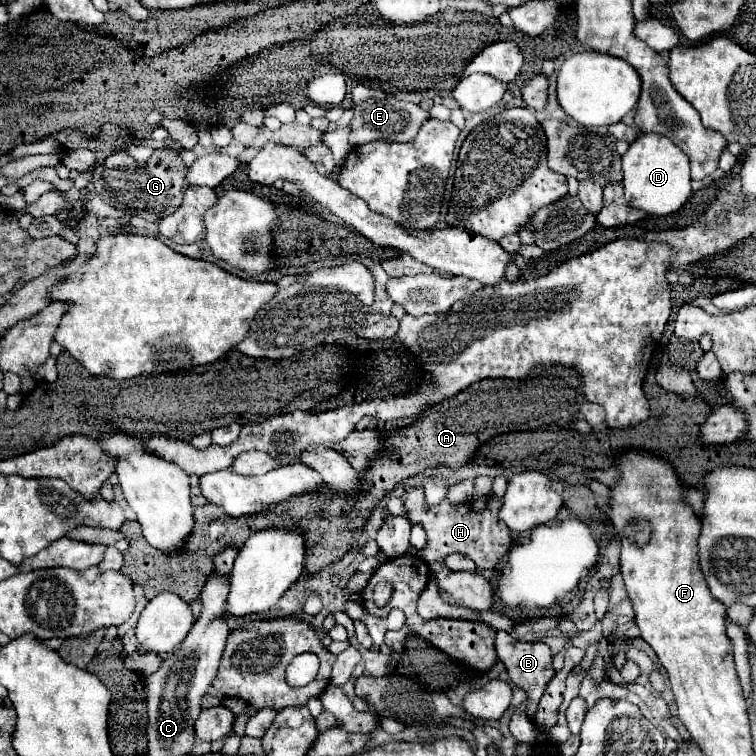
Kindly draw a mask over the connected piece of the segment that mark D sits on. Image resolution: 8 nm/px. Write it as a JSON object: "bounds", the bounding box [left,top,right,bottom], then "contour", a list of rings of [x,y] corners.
{"bounds":[622,133,692,217],"contour":[[[640,133],[636,141],[630,143],[628,151],[622,157],[622,173],[628,203],[656,217],[678,211],[692,193],[688,157],[668,137],[658,133]]]}

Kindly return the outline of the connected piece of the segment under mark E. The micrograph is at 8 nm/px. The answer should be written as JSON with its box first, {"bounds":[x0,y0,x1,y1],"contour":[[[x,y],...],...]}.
{"bounds":[348,83,430,147],"contour":[[[356,83],[356,87],[352,89],[352,101],[354,101],[354,121],[352,121],[352,133],[350,133],[348,143],[354,147],[370,143],[374,139],[406,143],[406,141],[414,139],[422,121],[426,121],[430,117],[416,103],[398,101],[392,95],[380,91],[378,87],[366,87],[364,83]]]}

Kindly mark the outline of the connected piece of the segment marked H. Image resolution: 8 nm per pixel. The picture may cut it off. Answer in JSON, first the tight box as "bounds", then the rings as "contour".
{"bounds":[402,485,512,569],"contour":[[[416,485],[402,495],[402,501],[410,523],[422,525],[428,533],[428,545],[424,551],[420,551],[420,559],[424,559],[426,563],[432,563],[440,557],[448,557],[450,553],[462,553],[468,555],[478,569],[496,569],[500,559],[512,547],[510,529],[498,519],[498,511],[502,507],[502,499],[498,497],[476,501],[472,499],[464,503],[452,503],[448,499],[442,499],[438,505],[426,505],[424,487]]]}

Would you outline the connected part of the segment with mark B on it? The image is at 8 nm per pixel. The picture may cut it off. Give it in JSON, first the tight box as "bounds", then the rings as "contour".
{"bounds":[496,631,554,721],"contour":[[[496,631],[496,655],[498,661],[504,663],[510,681],[514,685],[518,685],[526,695],[528,695],[528,703],[526,703],[526,715],[530,717],[530,721],[534,721],[536,717],[536,709],[540,703],[540,697],[546,689],[546,685],[550,683],[550,679],[554,677],[554,669],[552,669],[552,655],[550,655],[550,647],[544,643],[522,643],[512,639],[506,631]]]}

